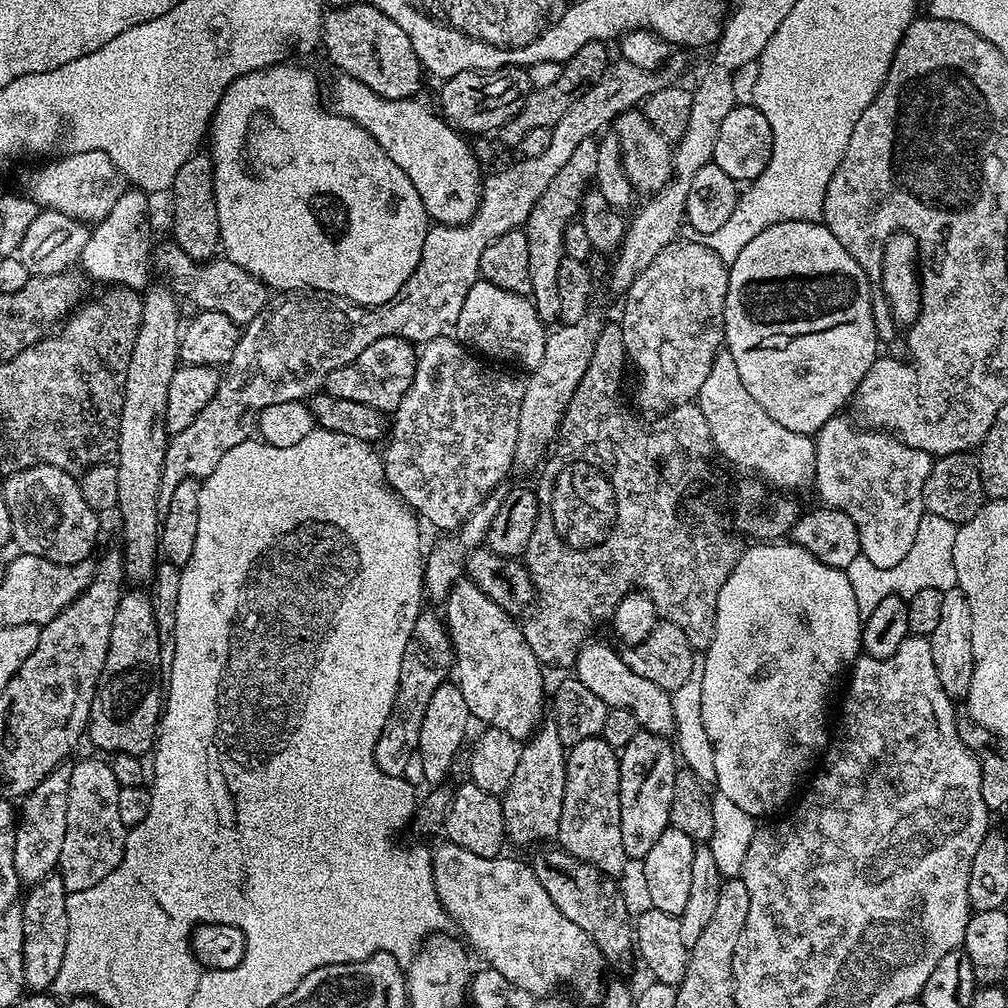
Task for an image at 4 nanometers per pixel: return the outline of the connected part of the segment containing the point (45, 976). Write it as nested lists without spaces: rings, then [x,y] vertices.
[[[52,873],[42,882],[33,885],[23,897],[23,978],[25,989],[32,994],[44,994],[51,989],[66,952],[69,932],[69,915],[66,914],[68,895],[59,873]]]

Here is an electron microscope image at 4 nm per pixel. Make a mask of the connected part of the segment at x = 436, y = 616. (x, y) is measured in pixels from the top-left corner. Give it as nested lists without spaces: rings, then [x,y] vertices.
[[[422,610],[414,622],[414,630],[406,642],[406,650],[402,654],[402,666],[400,667],[400,681],[396,687],[396,703],[392,706],[392,713],[388,724],[384,728],[383,739],[392,740],[397,736],[400,739],[400,753],[391,752],[385,746],[376,749],[376,765],[385,772],[387,776],[400,778],[405,775],[404,767],[408,759],[413,759],[418,749],[418,734],[422,726],[422,718],[430,697],[434,690],[449,679],[454,668],[454,653],[452,651],[452,640],[448,636],[448,630],[441,613]]]

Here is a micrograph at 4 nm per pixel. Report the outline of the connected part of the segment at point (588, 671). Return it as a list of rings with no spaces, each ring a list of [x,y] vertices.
[[[585,643],[575,654],[574,676],[589,687],[609,708],[625,708],[638,718],[641,729],[655,736],[671,737],[676,730],[674,706],[669,692],[634,674],[623,655],[608,644]]]

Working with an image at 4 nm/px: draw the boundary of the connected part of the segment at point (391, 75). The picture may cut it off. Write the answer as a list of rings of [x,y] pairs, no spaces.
[[[349,2],[344,8],[325,11],[320,26],[320,44],[328,60],[348,78],[362,82],[387,100],[411,100],[420,88],[422,65],[406,30],[371,2]]]

